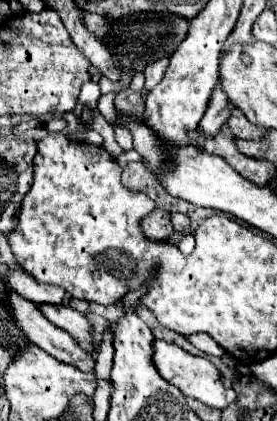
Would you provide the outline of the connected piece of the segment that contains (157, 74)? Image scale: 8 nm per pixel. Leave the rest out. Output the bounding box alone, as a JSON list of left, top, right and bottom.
[144,58,168,90]

